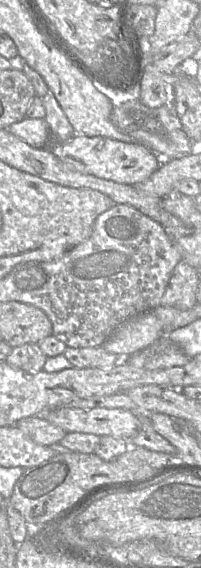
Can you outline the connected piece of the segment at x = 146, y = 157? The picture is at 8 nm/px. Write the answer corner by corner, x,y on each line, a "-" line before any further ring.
75,134
66,143
50,148
62,162
79,172
127,185
148,179
163,162
161,157
141,143
126,143
102,136

